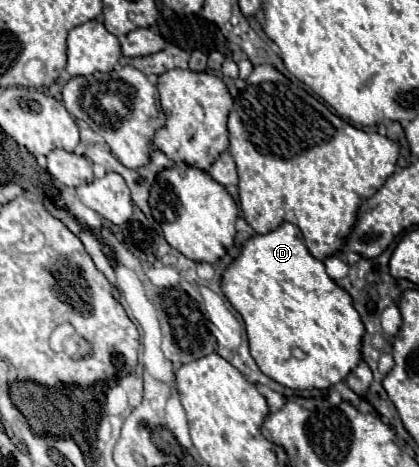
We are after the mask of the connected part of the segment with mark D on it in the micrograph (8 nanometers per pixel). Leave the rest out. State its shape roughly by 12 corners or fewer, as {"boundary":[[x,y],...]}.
{"boundary":[[297,225],[247,239],[221,289],[251,357],[323,391],[361,363],[353,299]]}

